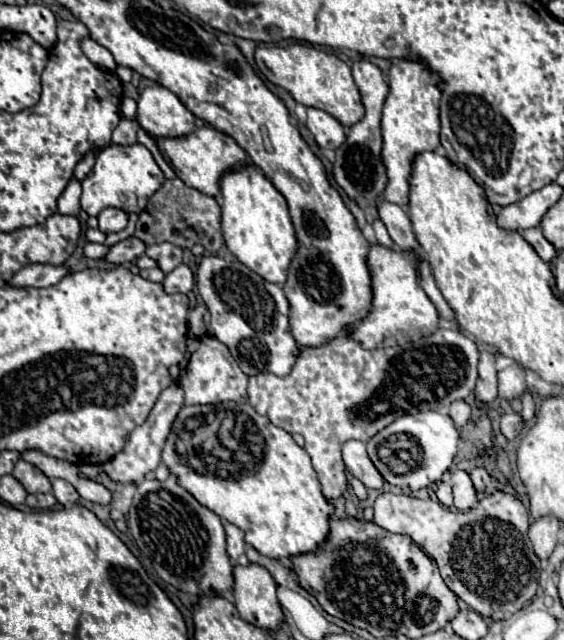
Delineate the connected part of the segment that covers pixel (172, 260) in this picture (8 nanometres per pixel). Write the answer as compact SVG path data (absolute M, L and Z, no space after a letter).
M168 243L150 245L146 249L146 255L150 259L154 259L164 273L170 273L174 267L178 267L182 263L182 249L176 245L168 245Z

